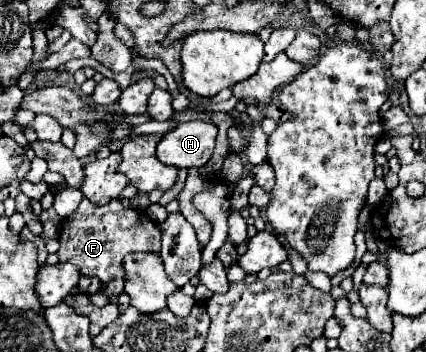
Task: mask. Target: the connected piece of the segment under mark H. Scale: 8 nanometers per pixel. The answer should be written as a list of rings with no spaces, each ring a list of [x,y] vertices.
[[[202,119],[180,123],[162,137],[156,155],[164,165],[176,165],[178,169],[202,167],[214,153],[216,133],[218,127]]]

